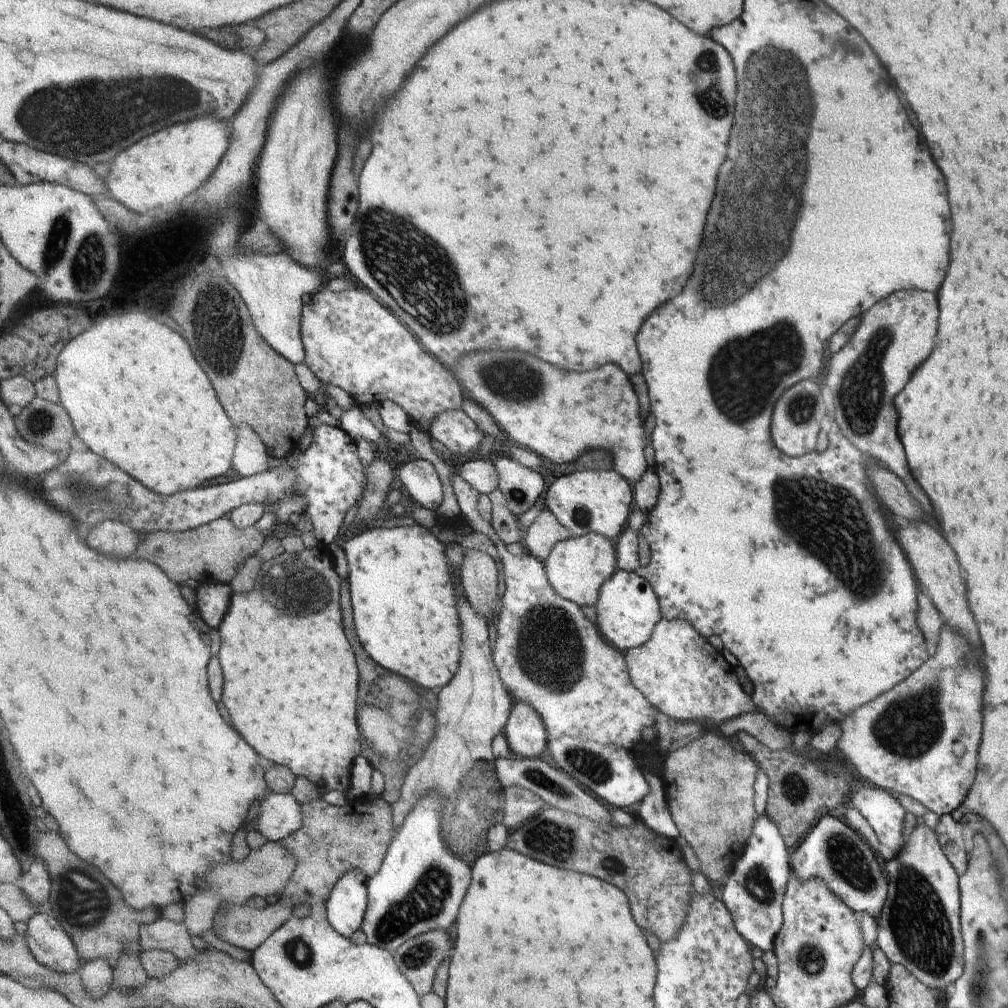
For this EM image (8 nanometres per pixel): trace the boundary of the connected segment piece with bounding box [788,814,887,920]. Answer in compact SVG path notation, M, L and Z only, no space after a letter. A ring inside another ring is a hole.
M822 814L813 827L804 835L794 848L790 849L788 860L790 874L793 873L798 881L819 879L823 881L825 888L828 888L845 906L848 906L854 913L866 912L875 920L881 910L883 899L886 897L886 876L883 872L881 857L873 852L862 837L853 829L850 829L837 818Z

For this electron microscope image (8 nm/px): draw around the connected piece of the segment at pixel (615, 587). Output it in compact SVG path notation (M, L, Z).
M618 569L602 586L599 602L596 604L597 627L606 640L620 651L630 651L647 644L654 635L655 627L664 618L658 593L650 581L638 573Z

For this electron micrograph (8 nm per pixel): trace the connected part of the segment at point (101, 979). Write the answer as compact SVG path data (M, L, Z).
M105 959L86 961L78 970L91 998L100 1001L114 986L114 968Z

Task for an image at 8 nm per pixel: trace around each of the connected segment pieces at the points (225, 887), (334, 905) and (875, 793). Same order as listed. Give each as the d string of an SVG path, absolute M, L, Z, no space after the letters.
M268 841L258 849L250 851L241 862L232 860L222 865L215 865L205 879L209 888L221 897L223 904L245 905L251 903L255 895L282 897L288 882L296 871L297 859L283 843Z
M355 867L338 880L325 902L327 920L348 939L362 928L366 918L370 899L368 884L366 872Z
M861 786L849 795L849 800L873 829L883 846L884 855L895 856L904 843L901 839L901 824L906 813L895 794L877 787Z

